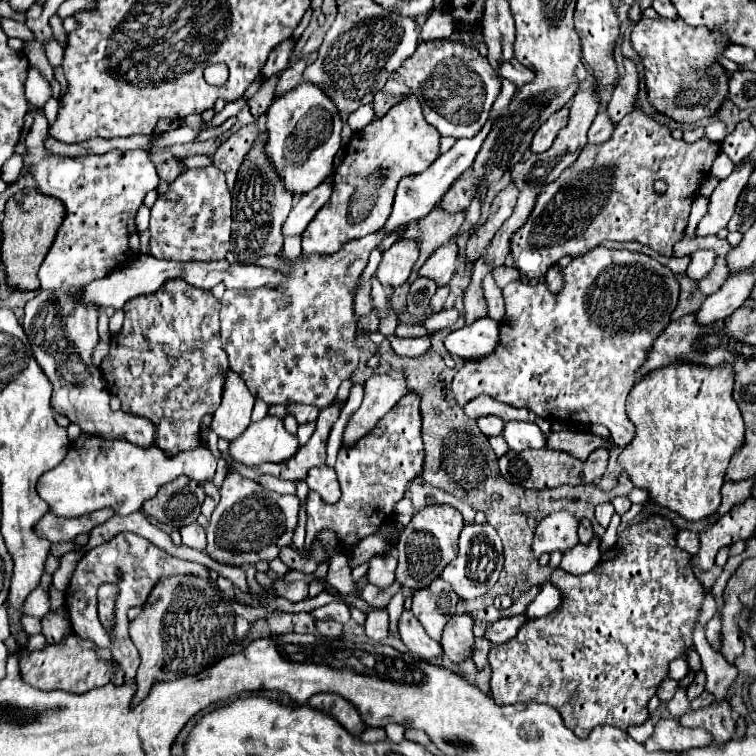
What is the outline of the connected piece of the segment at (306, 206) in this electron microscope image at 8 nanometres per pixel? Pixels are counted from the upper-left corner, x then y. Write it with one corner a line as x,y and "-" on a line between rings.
333,172
329,174
329,180
325,180
325,184
313,188
313,192
307,192
305,196
299,198
299,202
293,206
289,218
283,224
283,236
293,236
293,234
301,234
307,224
315,218
315,214
323,208
323,204
329,200
333,190

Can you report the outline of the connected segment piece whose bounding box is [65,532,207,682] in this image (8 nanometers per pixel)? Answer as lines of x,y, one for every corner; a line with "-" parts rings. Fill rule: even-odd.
121,532
113,540
93,548
91,552
85,554
85,558
81,558
81,562
77,564
77,570
71,578
71,584
65,592
65,606
69,612
73,632
81,638
93,640
99,648
109,648
113,654
113,660
125,670
125,682
133,682
135,672
139,668
139,652
127,634
127,624
129,624
127,610
133,606
143,606
151,588
157,584
157,580
163,576
171,576
171,574
195,574
195,576
207,578
207,568
201,564
195,564
195,562
173,558
167,552
153,546
149,540
145,540
133,532
-
117,570
123,572
121,580
117,580
117,576
115,576
-
101,584
119,586
119,594
115,600
115,624
113,624
111,632
105,630
103,624
99,622
97,590

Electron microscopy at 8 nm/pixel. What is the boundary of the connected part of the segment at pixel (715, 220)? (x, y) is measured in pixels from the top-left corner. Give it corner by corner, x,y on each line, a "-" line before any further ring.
745,164
741,170
731,172
725,180
719,182
719,186
715,188
715,192
709,198
707,214
701,218
701,222
695,230
697,238
717,234
719,230
723,230
727,226
729,218
735,212
735,202
743,190
743,186
747,184
751,170
753,170
753,164

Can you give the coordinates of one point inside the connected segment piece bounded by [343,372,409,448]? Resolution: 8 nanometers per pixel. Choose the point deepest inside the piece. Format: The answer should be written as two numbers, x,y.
382,392

